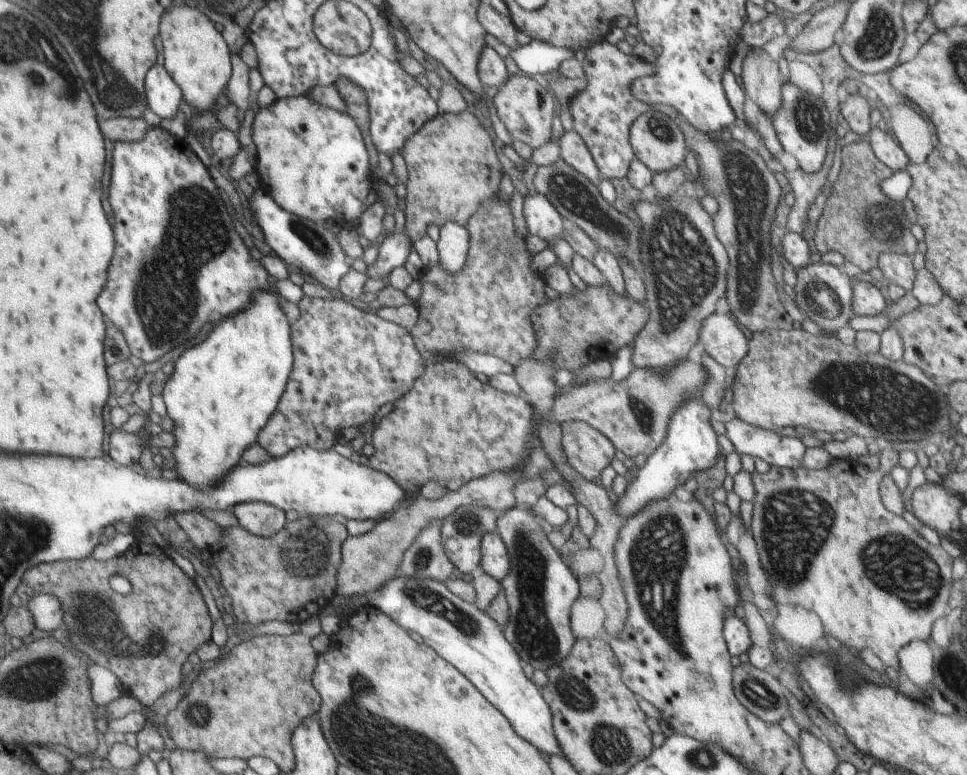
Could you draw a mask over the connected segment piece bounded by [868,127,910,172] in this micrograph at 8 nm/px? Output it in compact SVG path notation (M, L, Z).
M878 127L871 130L868 145L879 162L891 169L892 172L908 170L910 160L903 149L893 142L890 134L883 132Z

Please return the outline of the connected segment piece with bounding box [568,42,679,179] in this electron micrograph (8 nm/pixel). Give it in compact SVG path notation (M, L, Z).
M606 42L591 45L590 49L584 50L584 58L580 65L586 84L583 90L575 92L568 99L572 130L583 138L583 142L594 156L594 161L606 179L621 178L626 176L630 160L634 157L628 141L628 128L633 120L649 110L659 111L673 120L676 120L679 114L672 106L648 104L636 99L630 93L631 81L645 75L650 76L654 66L631 54L619 51L615 45Z

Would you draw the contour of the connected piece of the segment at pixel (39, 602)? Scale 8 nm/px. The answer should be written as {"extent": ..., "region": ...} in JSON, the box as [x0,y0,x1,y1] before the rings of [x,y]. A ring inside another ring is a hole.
{"extent":[28,593,63,632],"region":[[[45,593],[33,594],[28,607],[33,613],[36,628],[51,632],[63,627],[63,609],[56,596]]]}

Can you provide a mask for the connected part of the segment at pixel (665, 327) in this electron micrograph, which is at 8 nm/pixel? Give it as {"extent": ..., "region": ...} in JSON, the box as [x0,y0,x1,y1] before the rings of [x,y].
{"extent":[630,192,728,374],"region":[[[677,192],[664,199],[655,197],[651,201],[638,200],[632,202],[632,205],[639,218],[639,267],[643,276],[644,300],[650,310],[650,320],[634,338],[630,359],[633,367],[655,369],[662,374],[667,369],[673,369],[679,361],[687,360],[689,348],[699,341],[698,334],[703,320],[714,312],[715,302],[727,295],[728,253],[726,247],[717,240],[712,216],[699,205],[697,199]]]}

